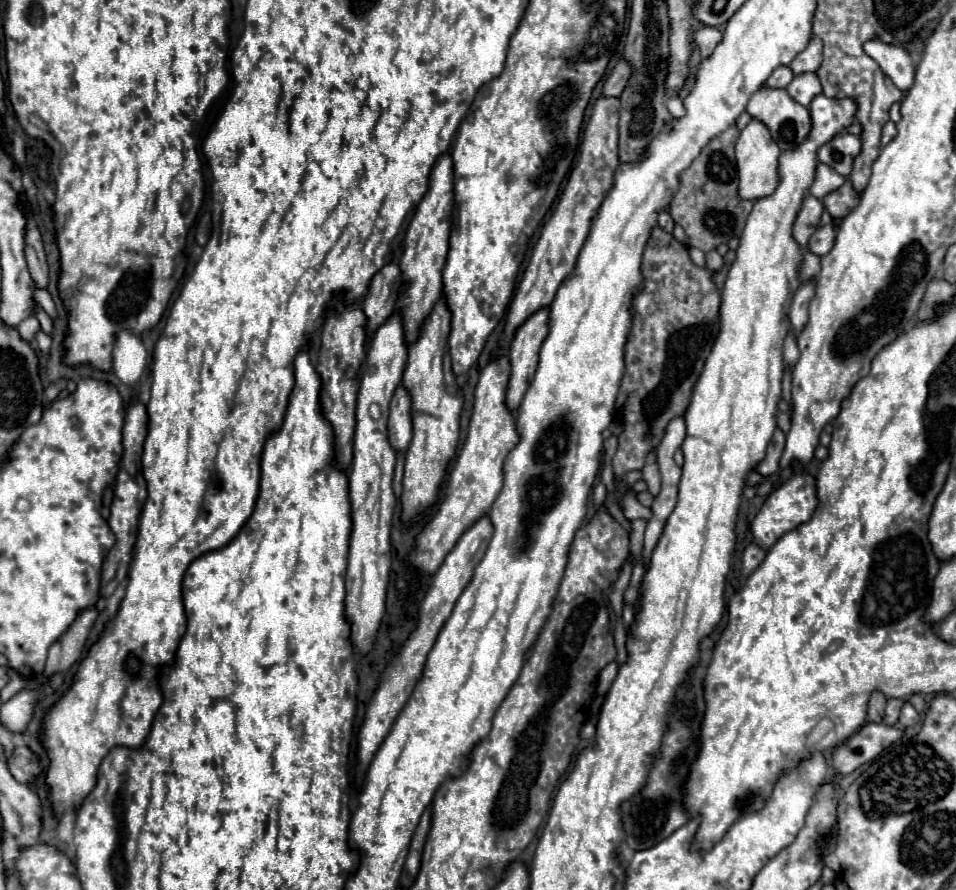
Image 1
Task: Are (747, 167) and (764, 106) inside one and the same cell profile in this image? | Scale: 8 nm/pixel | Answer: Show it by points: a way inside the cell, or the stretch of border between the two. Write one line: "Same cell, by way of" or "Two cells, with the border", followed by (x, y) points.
Two cells, with the border (753, 118), (759, 119), (766, 124), (781, 151)

